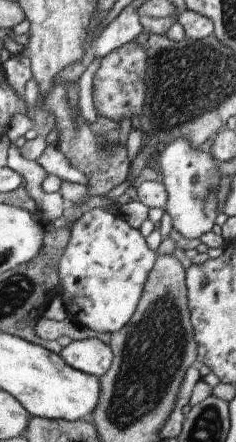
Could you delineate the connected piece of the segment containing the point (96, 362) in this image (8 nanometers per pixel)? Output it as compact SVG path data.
M80 337L65 346L60 356L76 370L101 377L111 365L111 348L97 338Z

